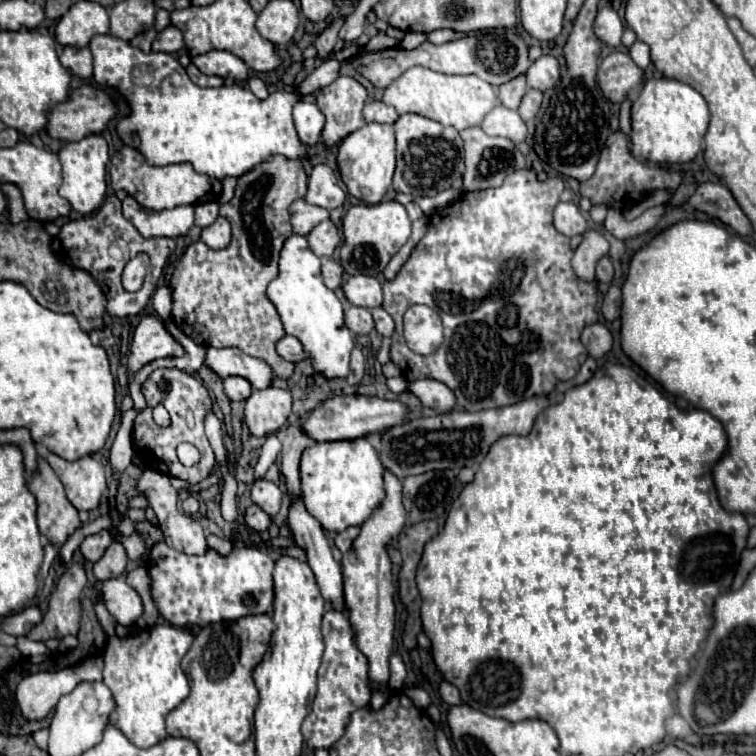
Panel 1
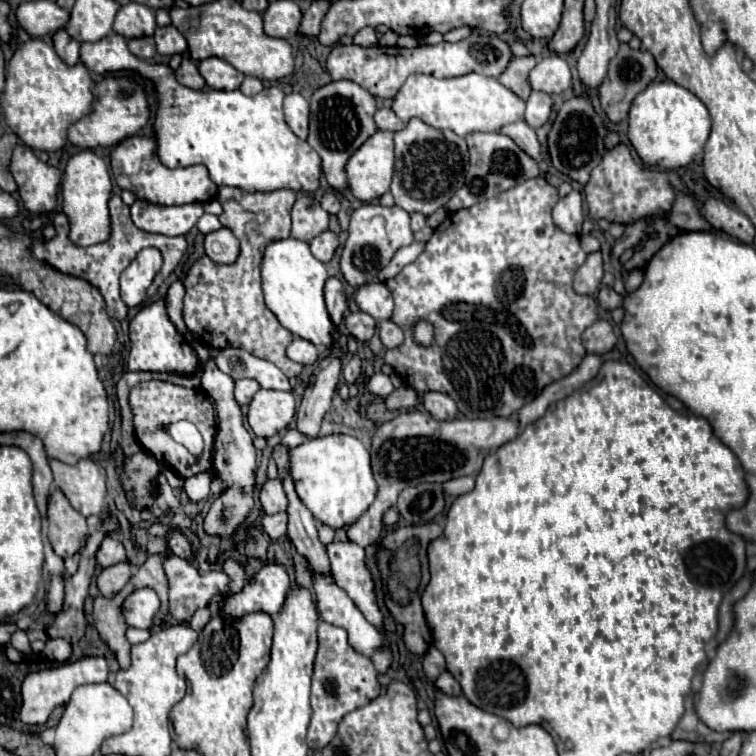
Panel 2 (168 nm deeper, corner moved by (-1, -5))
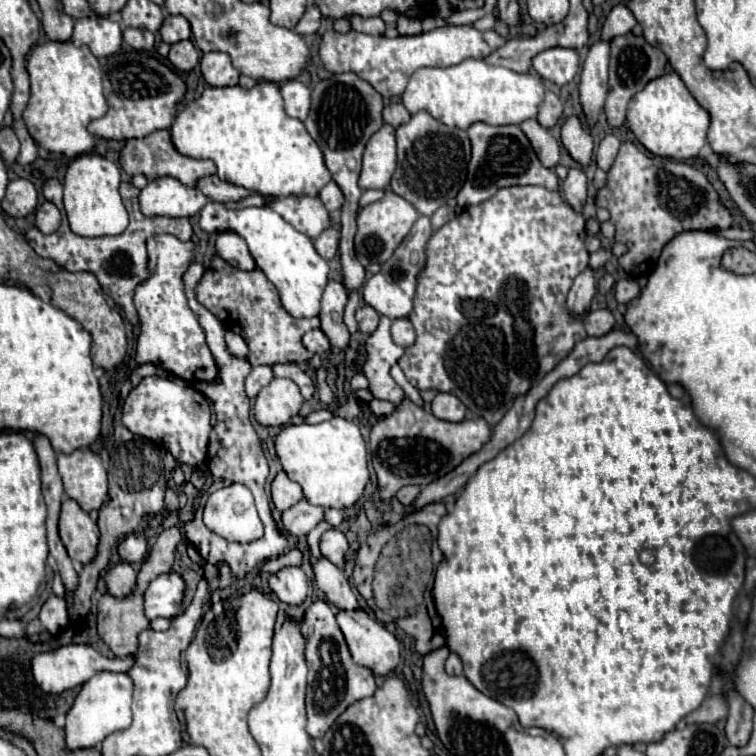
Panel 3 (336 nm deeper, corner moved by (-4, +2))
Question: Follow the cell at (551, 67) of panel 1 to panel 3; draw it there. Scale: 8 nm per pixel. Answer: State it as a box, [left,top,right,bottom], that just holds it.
[533,47,579,85]

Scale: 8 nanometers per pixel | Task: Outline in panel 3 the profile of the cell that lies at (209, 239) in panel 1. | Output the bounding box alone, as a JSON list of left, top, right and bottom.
[217,231,257,271]

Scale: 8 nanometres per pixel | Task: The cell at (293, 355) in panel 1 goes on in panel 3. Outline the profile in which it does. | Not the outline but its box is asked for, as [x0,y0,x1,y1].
[303,329,331,353]

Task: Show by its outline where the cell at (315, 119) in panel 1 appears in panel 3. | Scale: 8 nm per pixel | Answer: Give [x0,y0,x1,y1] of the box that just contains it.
[281,81,311,121]

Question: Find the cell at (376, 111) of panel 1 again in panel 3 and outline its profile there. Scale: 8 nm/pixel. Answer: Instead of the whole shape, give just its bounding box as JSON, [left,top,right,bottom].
[383,103,411,127]

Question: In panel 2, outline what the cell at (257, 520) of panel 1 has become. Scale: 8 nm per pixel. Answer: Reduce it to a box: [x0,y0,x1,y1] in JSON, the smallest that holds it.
[260,512,286,540]

